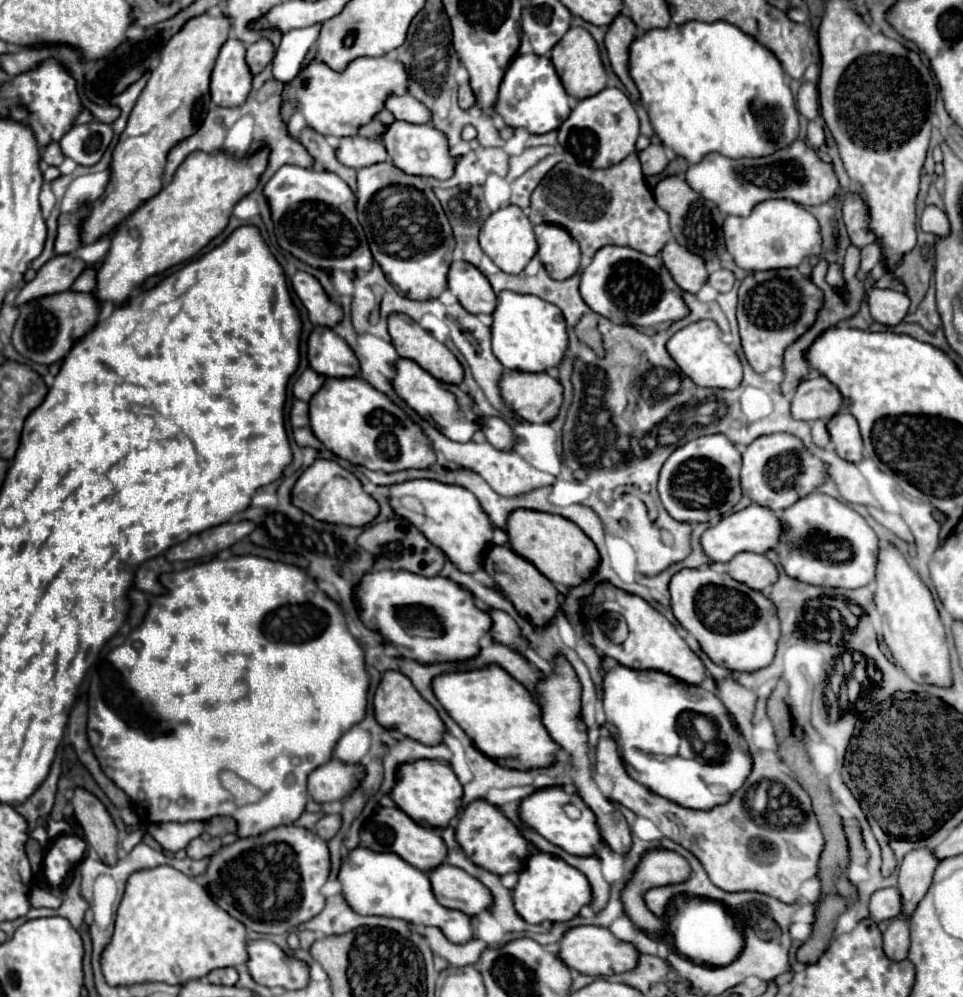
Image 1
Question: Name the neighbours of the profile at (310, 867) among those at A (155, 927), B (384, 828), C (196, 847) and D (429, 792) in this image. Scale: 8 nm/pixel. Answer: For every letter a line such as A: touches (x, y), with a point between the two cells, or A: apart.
A: touches (224, 908)
B: apart
C: touches (216, 851)
D: apart

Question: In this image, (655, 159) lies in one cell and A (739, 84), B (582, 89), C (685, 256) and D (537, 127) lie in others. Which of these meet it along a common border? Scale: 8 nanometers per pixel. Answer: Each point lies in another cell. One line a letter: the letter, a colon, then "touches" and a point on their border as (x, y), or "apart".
A: touches (662, 145)
B: apart
C: apart
D: apart

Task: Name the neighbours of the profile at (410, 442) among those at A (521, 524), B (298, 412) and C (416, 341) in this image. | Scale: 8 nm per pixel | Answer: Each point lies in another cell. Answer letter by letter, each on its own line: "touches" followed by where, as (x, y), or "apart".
A: apart
B: touches (308, 413)
C: apart

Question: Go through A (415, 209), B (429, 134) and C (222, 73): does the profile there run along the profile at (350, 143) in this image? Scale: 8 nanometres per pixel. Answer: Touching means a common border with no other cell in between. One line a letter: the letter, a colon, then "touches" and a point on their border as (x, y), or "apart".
A: touches (372, 164)
B: touches (386, 149)
C: apart

